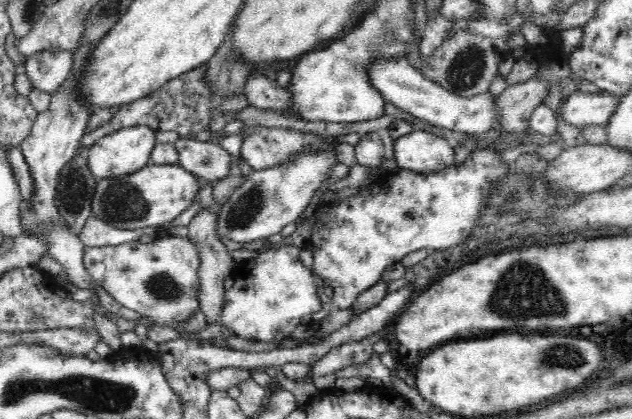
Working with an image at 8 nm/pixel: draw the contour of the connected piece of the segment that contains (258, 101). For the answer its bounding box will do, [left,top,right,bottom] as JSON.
[244,69,293,113]

